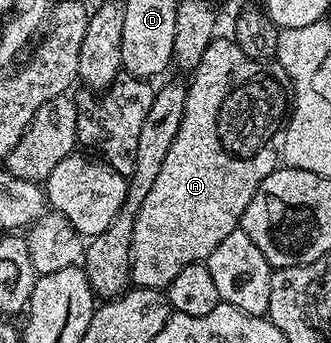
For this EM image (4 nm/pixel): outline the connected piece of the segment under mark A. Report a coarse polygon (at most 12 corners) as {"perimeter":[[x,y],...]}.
{"perimeter":[[207,45],[133,230],[168,288],[279,166],[289,75]]}

